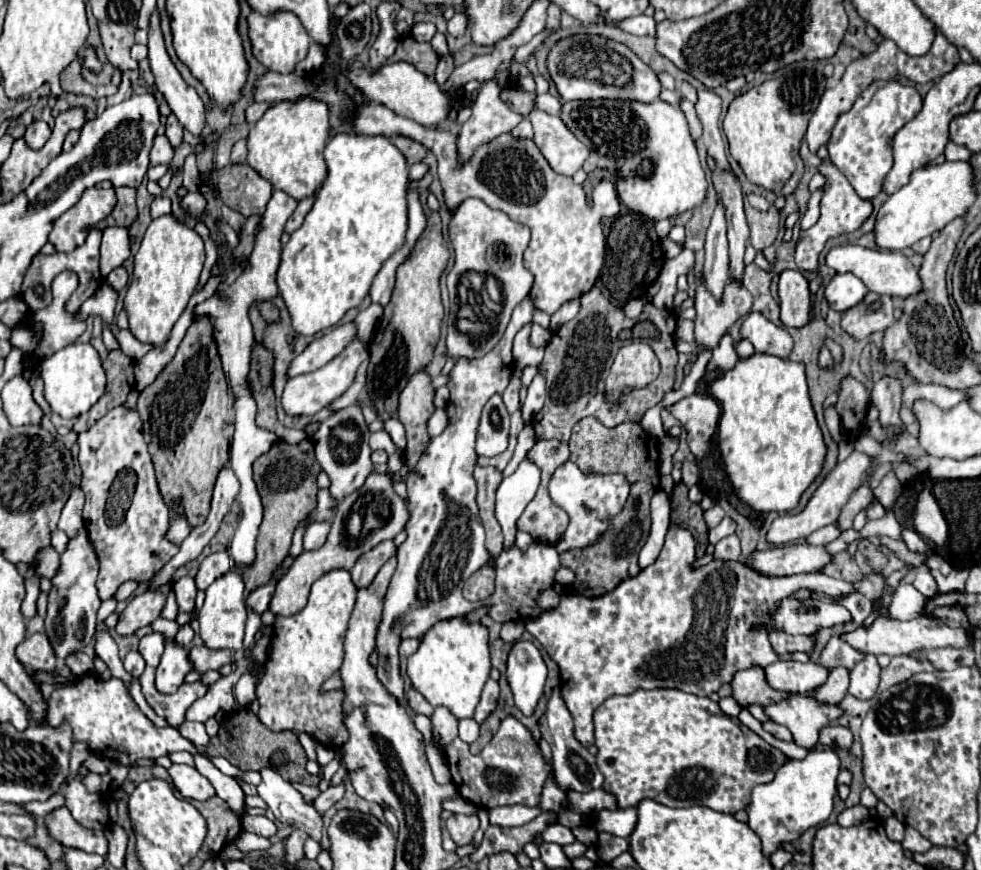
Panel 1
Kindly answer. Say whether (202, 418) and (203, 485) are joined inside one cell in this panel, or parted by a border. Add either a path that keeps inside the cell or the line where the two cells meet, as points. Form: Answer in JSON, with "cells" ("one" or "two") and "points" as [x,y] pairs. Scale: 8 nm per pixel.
{"cells":"one","points":[[197,452]]}

